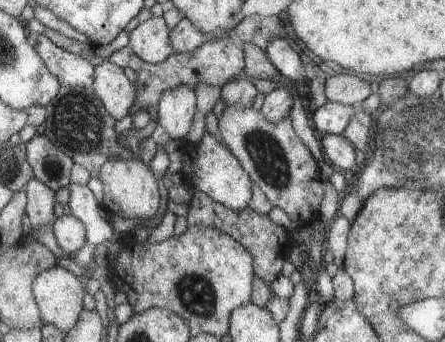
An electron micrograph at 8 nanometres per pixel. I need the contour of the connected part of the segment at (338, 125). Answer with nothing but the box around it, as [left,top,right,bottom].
[313,101,355,135]

